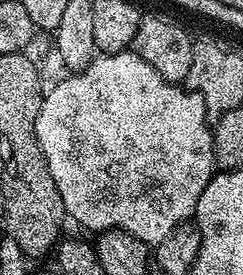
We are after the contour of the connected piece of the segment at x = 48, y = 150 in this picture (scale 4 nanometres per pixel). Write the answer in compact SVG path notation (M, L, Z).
M126 50L123 52L102 52L97 54L90 64L81 72L74 72L72 74L65 74L65 77L54 86L53 89L46 91L41 97L41 105L39 106L39 118L35 122L35 134L37 135L37 141L39 146L43 150L43 158L47 162L47 166L51 170L51 178L55 178L55 186L59 190L59 198L63 198L63 206L65 207L65 215L70 221L74 220L77 224L82 224L85 228L90 228L93 234L100 234L111 230L112 228L118 228L123 230L127 234L131 234L135 238L139 238L144 244L155 246L159 242L163 242L163 238L167 238L167 234L171 234L171 230L175 230L175 226L192 221L194 219L197 207L199 206L199 194L203 194L203 186L207 186L207 182L215 175L215 161L213 158L213 130L211 127L211 121L205 114L205 103L203 98L192 90L186 90L180 83L164 80L159 74L159 70L155 70L155 66L151 66L147 61L139 55L138 52L132 50Z

